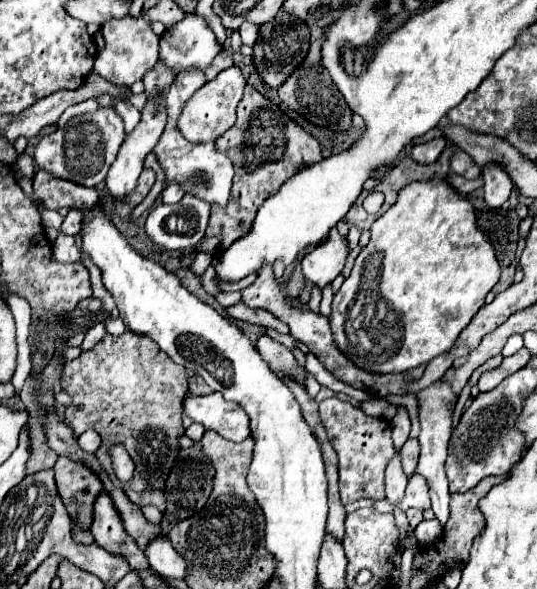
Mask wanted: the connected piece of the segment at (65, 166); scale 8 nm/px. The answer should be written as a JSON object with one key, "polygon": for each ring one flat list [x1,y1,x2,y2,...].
{"polygon":[[99,107,95,113,85,113,73,117,63,129,43,137,39,145,35,147,33,161,39,169,59,177,67,179,85,187,99,187,105,177,109,167,113,165,117,151,123,143,125,131,123,131,123,121,115,113,113,107]]}

